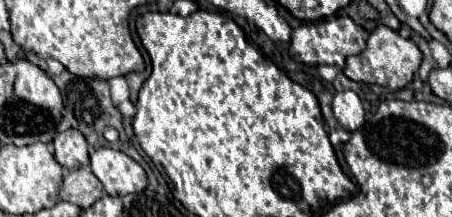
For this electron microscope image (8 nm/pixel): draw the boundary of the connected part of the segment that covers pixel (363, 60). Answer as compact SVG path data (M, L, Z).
M377 26L367 40L367 48L359 56L347 58L343 73L355 82L379 84L391 90L401 90L413 80L413 74L419 70L419 66L421 66L421 52L411 40L403 38L399 32L387 26Z

